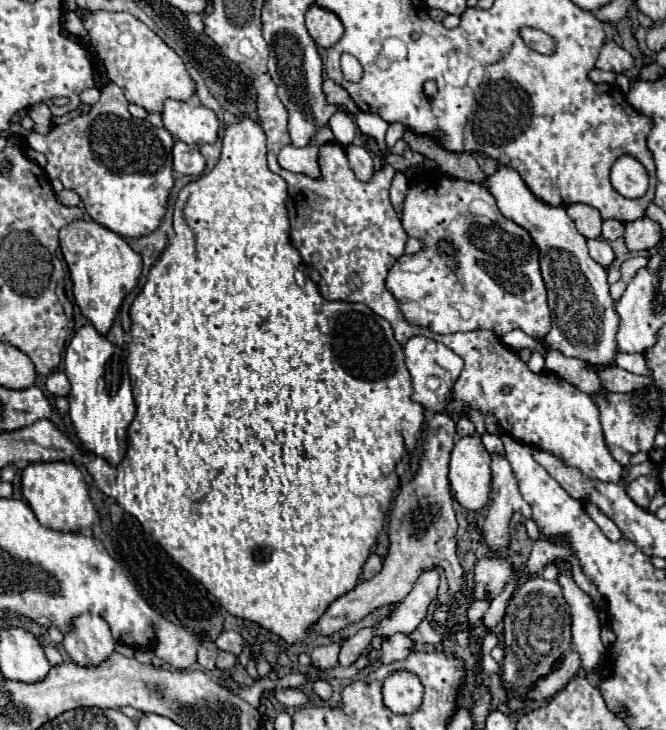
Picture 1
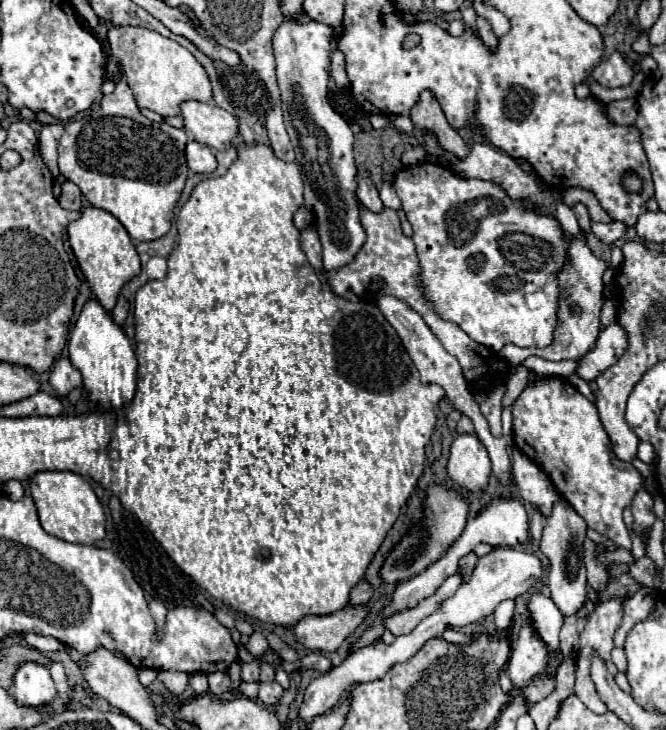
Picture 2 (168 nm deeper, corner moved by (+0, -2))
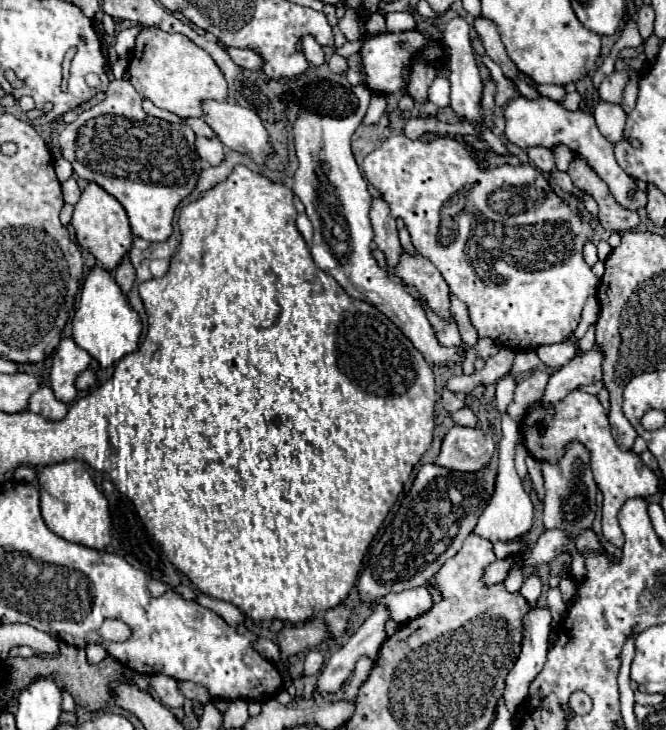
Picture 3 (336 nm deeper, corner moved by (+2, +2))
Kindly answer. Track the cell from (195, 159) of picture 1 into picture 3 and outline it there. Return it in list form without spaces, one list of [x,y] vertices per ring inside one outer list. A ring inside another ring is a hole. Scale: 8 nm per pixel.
[[[216,136],[214,138],[196,138],[196,150],[200,158],[210,166],[218,166],[226,156],[224,144]]]

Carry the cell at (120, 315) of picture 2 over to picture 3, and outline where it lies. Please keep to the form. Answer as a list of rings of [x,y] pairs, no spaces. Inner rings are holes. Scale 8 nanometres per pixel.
[[[126,256],[126,258],[122,258],[122,262],[116,266],[114,276],[116,276],[116,282],[120,284],[122,292],[126,292],[126,294],[128,294],[128,292],[130,292],[130,288],[132,288],[132,282],[134,282],[134,278],[136,278],[134,266],[132,266],[132,262],[128,260],[128,256]]]

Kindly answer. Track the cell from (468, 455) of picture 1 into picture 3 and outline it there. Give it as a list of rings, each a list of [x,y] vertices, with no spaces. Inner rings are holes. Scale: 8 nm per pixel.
[[[452,426],[442,440],[436,464],[448,470],[474,472],[490,462],[494,450],[494,440],[480,428]]]

